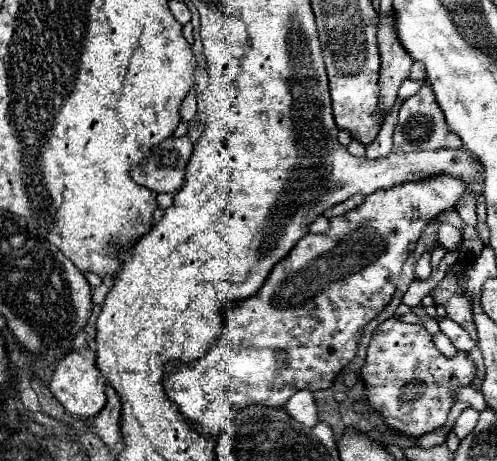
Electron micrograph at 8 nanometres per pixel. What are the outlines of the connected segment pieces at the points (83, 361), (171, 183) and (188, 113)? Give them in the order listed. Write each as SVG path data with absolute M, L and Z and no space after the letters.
M88 346L82 350L74 350L70 354L66 354L54 368L52 380L50 380L50 392L54 394L54 398L66 408L68 414L78 416L78 418L90 418L96 416L104 404L106 404L106 394L104 394L104 386L106 380L100 374L100 370L96 368L96 356L94 350L90 350Z
M188 136L168 138L150 150L150 156L136 166L130 176L136 184L152 192L176 192L184 182L184 168L192 154Z
M188 92L188 96L182 102L180 116L184 122L190 122L194 118L194 114L196 114L196 96L194 96L194 92Z

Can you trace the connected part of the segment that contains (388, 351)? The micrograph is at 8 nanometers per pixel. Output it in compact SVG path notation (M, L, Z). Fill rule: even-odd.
M388 318L374 330L368 358L362 366L366 396L372 408L384 416L390 428L410 436L422 436L442 428L454 404L452 388L468 386L474 374L476 368L466 352L444 358L422 324L406 324L394 318Z

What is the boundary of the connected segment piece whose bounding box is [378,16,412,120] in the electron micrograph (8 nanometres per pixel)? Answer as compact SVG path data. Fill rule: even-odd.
M392 16L384 18L384 22L378 28L378 48L380 48L380 96L378 96L378 116L384 120L398 94L398 86L410 76L412 58L398 42L396 32L392 30Z

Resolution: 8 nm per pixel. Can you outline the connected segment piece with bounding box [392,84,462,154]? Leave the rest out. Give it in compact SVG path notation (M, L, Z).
M424 84L418 94L408 98L398 112L398 124L394 128L394 148L392 152L404 154L404 152L420 152L420 150L438 150L438 148L460 148L462 140L454 132L448 130L444 114L440 112L440 106L436 104L434 92L428 84Z

